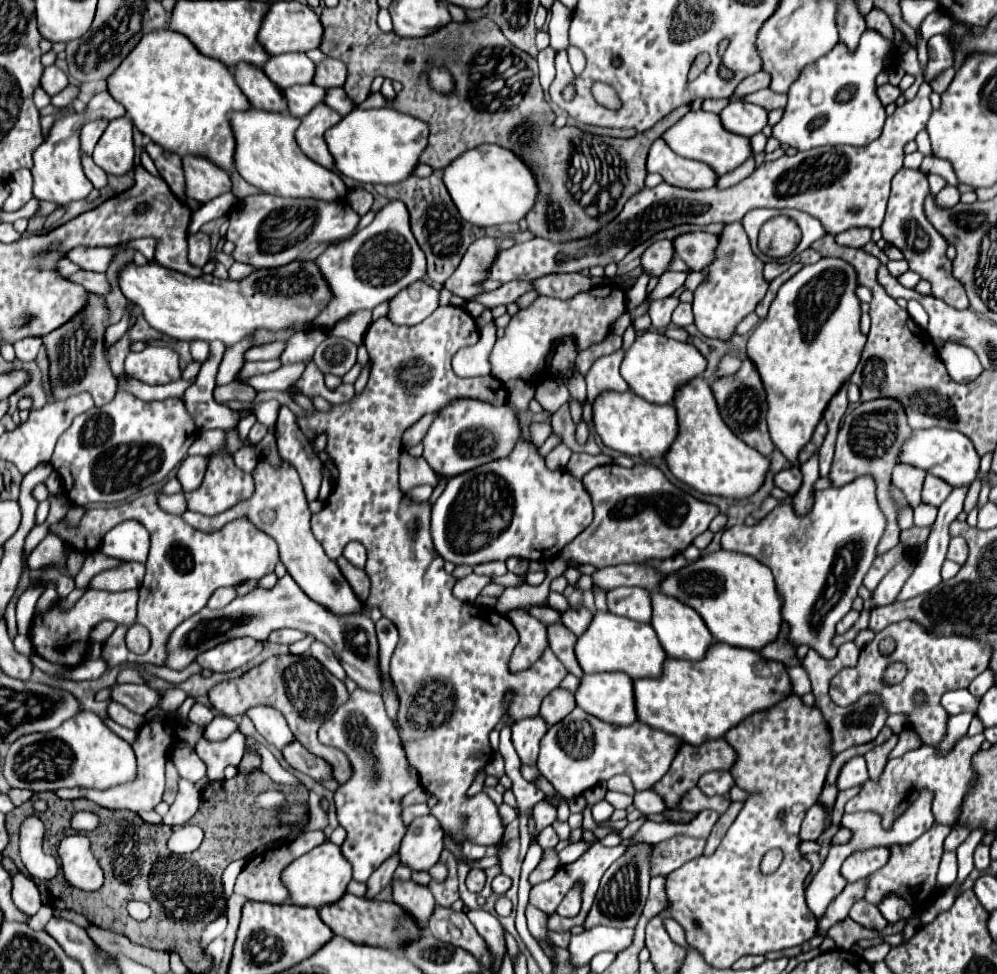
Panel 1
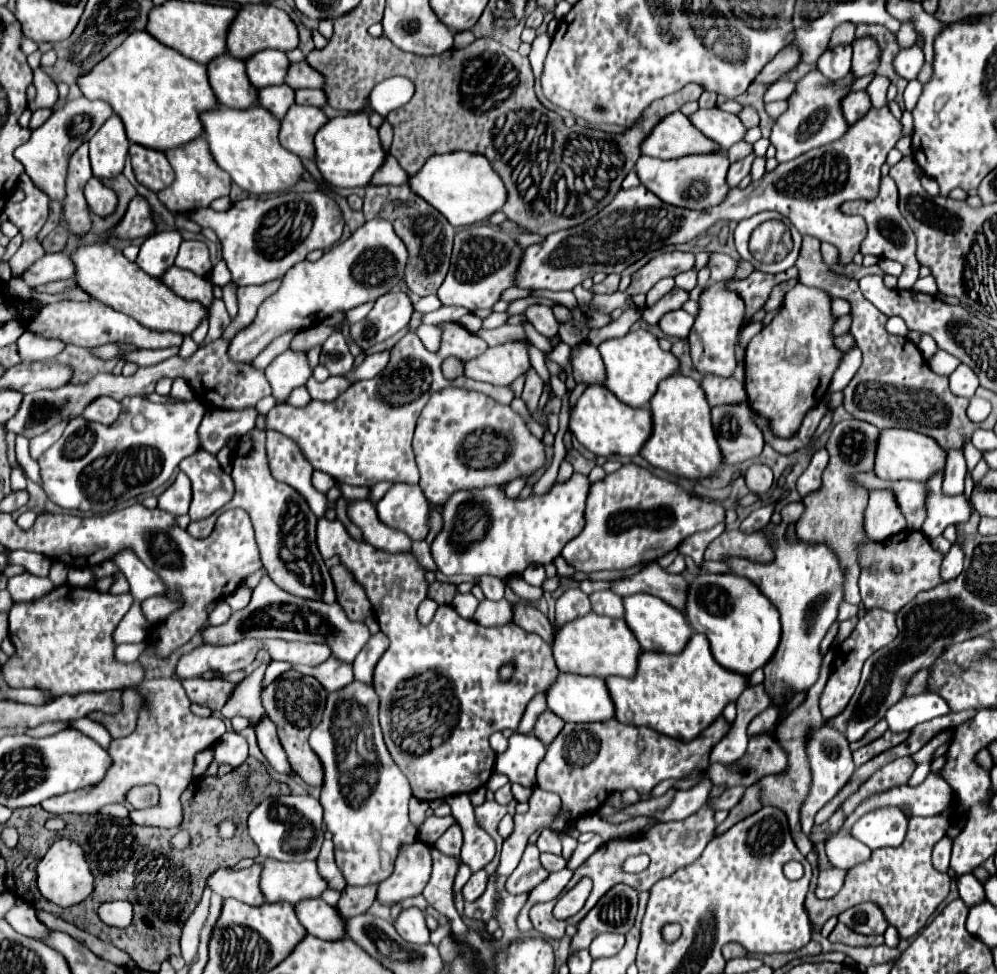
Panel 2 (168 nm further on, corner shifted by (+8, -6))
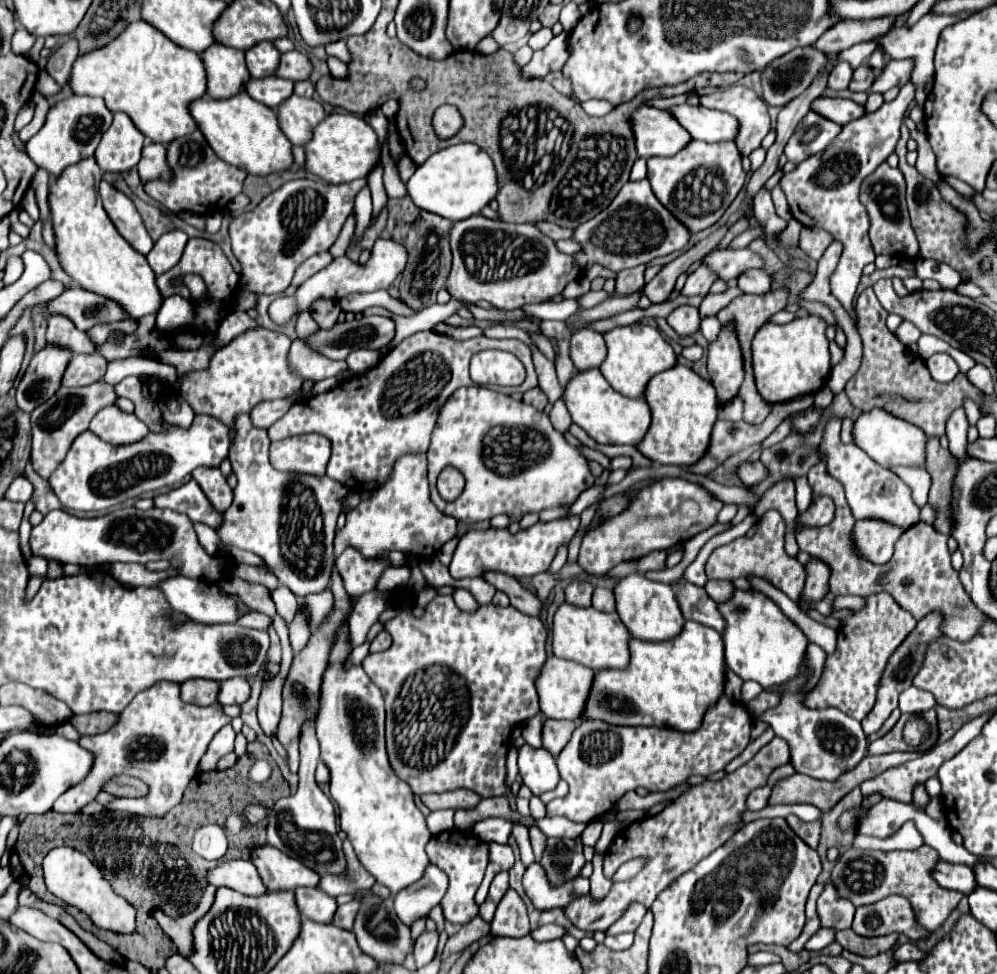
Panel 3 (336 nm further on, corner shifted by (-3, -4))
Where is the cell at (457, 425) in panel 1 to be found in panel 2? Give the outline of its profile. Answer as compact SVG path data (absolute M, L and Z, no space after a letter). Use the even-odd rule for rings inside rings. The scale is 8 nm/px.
M447 387L431 395L417 421L413 451L421 473L419 485L435 505L441 505L457 489L505 485L517 475L531 475L545 461L543 443L531 435L511 407L457 387Z

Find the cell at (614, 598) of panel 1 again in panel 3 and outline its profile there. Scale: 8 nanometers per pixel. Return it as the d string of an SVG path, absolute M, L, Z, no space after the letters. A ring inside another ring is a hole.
M596 587L596 589L594 589L594 595L592 595L592 605L594 605L598 611L612 613L612 611L614 611L614 593L612 593L610 589Z

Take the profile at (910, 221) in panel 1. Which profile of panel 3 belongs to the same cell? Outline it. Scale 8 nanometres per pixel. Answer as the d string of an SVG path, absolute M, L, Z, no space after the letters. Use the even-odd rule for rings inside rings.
M882 163L882 167L868 175L860 185L860 203L866 207L870 217L870 241L876 255L902 255L906 259L918 255L918 241L914 231L910 229L904 191L906 185L900 169L892 169L888 163Z

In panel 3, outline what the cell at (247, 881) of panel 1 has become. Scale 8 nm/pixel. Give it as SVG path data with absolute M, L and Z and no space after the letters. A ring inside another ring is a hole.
M224 861L206 873L206 881L214 887L224 885L244 895L262 895L266 887L256 873L250 861Z

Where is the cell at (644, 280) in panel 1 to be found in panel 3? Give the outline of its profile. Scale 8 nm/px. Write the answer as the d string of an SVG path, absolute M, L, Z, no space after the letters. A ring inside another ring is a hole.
M582 329L572 333L570 359L578 371L600 367L604 357L606 357L606 345L602 333L592 329Z

